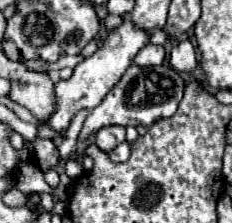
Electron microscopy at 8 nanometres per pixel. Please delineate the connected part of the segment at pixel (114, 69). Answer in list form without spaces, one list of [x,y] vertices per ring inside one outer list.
[[[123,20],[123,24],[115,30],[111,30],[103,42],[103,46],[89,58],[85,58],[81,64],[75,66],[73,70],[73,76],[67,78],[67,80],[59,80],[55,82],[55,88],[53,88],[53,96],[55,96],[55,110],[53,114],[49,116],[47,124],[51,130],[59,132],[61,136],[67,134],[67,128],[71,124],[71,120],[75,118],[75,114],[79,110],[93,110],[103,98],[105,94],[119,82],[119,78],[123,76],[123,72],[129,68],[133,56],[147,44],[149,40],[149,34],[143,32],[143,30],[137,30],[131,20]]]

